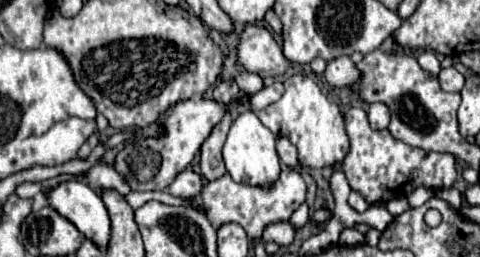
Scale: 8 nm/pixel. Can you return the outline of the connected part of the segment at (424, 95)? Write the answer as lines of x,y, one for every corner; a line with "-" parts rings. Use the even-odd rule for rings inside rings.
376,49
372,53
366,53
356,67
360,69
360,79
350,89
358,95
362,103
370,105
380,101
388,105
392,115
388,131
396,139
426,151
458,155
458,147
464,143
458,131
458,117
456,117
460,97
442,91
438,77
426,73
418,65
414,55
386,53
382,49

